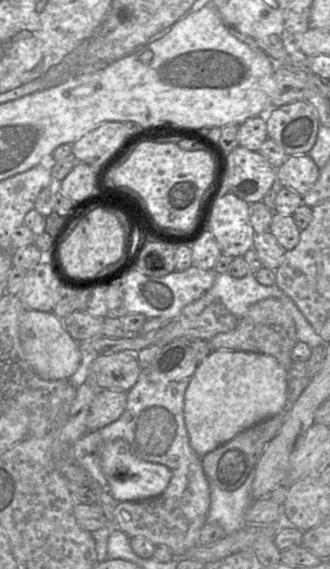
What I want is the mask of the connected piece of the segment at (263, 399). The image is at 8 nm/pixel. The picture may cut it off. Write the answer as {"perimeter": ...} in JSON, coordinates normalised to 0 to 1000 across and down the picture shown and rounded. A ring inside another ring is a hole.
{"perimeter":[[[642,615],[600,636],[570,668],[558,698],[558,736],[579,786],[618,801],[733,757],[858,724],[873,701],[873,657],[818,624]]]}

